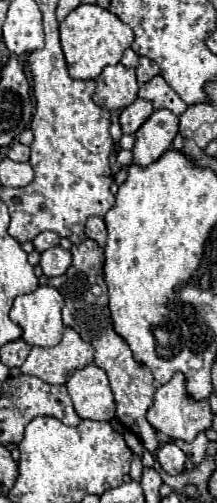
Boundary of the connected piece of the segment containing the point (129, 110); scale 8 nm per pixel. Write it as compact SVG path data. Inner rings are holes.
M136 99L132 105L128 105L122 113L120 113L120 125L122 125L122 133L136 133L140 129L140 125L152 115L152 103L146 99Z

